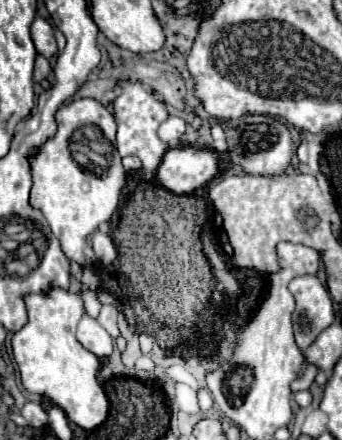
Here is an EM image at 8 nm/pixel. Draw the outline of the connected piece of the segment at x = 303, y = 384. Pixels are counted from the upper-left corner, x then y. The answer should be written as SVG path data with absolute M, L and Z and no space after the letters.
M307 365L307 367L301 371L301 375L291 383L291 389L293 389L293 391L309 389L309 385L311 385L311 383L313 383L313 379L315 379L315 375L317 375L317 367Z

